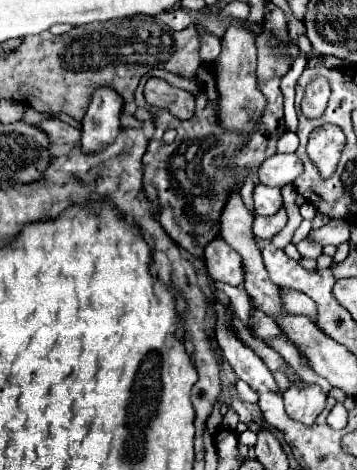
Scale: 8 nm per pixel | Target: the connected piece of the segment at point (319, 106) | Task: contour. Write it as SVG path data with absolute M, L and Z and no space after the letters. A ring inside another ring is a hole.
M313 78L307 88L305 88L305 96L301 102L301 110L307 118L319 118L325 112L327 100L329 100L331 88L329 88L329 80L327 78Z

